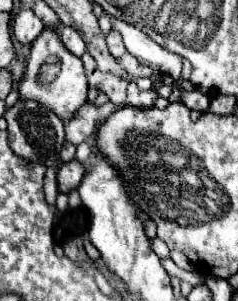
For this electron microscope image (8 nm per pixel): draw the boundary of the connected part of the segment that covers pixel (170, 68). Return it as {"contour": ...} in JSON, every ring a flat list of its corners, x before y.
{"contour":[[112,18,112,28,122,34,126,50,130,54,134,54,142,64,150,66,154,72,172,76,172,80,182,80,182,72,180,72,182,58,178,54,162,48,160,44,150,40,148,34,144,34,142,30,138,30,132,24,126,24,122,20]]}

